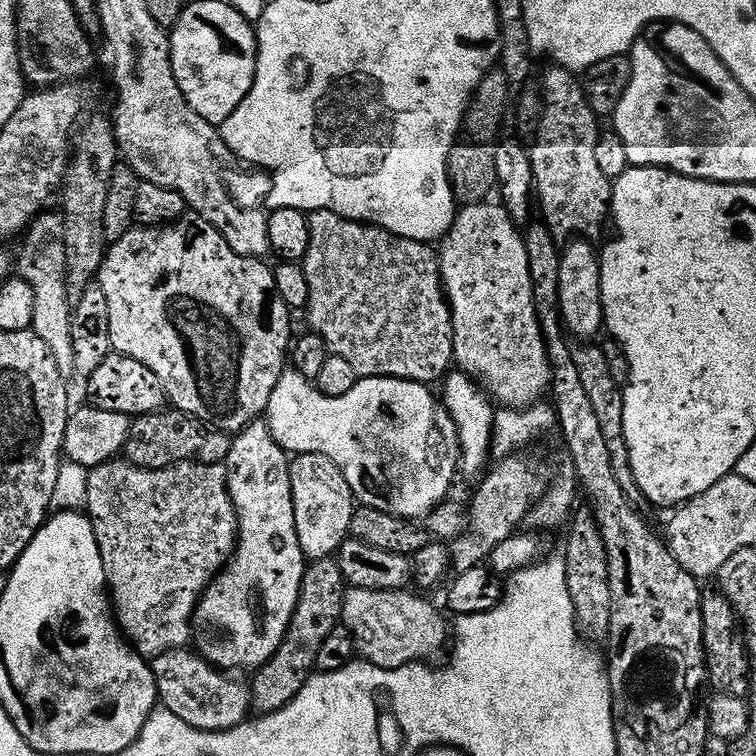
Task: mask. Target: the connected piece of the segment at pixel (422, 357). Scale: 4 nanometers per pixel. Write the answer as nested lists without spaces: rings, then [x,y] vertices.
[[[313,212],[307,221],[309,246],[302,267],[308,271],[308,292],[312,295],[308,300],[308,316],[312,319],[311,331],[324,340],[327,351],[348,360],[359,379],[397,377],[420,384],[439,381],[449,371],[455,352],[452,312],[436,271],[435,249],[419,240],[403,240],[385,228],[347,220],[333,212]]]

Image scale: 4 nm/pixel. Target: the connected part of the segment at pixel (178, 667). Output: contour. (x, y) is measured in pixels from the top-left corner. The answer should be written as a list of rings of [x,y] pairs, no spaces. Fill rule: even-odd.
[[[163,653],[155,657],[150,667],[156,675],[156,687],[163,707],[198,732],[228,734],[253,715],[252,692],[246,685],[234,680],[236,678],[214,674],[209,668],[204,668],[204,664],[188,664],[184,656],[176,653]]]

